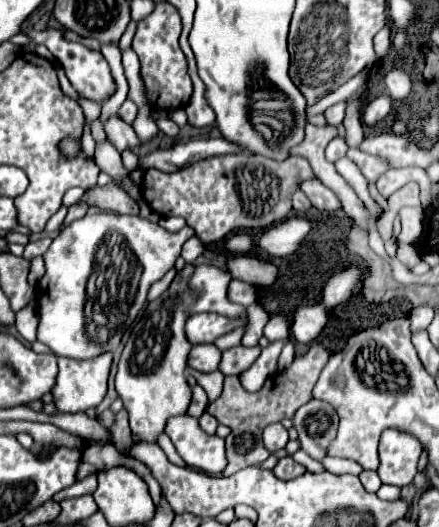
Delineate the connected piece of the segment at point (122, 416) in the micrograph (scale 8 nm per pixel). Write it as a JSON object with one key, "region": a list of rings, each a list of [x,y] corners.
{"region":[[[121,410],[121,412],[117,414],[117,420],[115,420],[115,424],[109,428],[109,432],[111,432],[111,436],[113,436],[113,444],[115,444],[117,450],[125,452],[125,448],[133,444],[133,442],[131,442],[131,428],[129,428],[129,424],[127,424],[127,412],[125,412],[125,410]]]}

